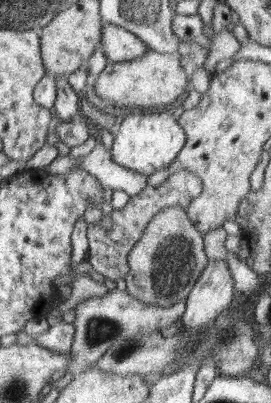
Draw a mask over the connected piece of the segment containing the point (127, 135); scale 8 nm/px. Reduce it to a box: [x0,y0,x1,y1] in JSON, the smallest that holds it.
[112,109,186,177]

